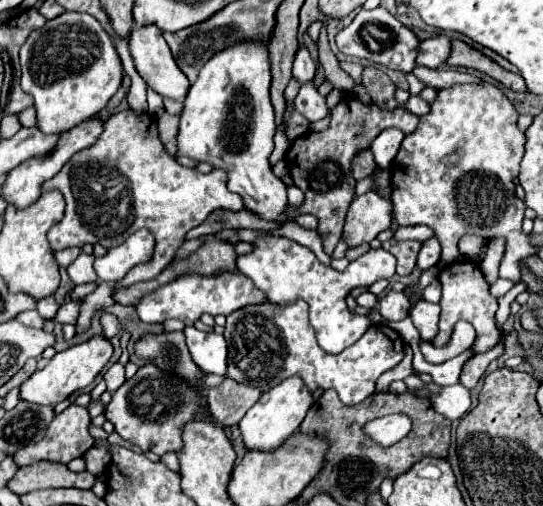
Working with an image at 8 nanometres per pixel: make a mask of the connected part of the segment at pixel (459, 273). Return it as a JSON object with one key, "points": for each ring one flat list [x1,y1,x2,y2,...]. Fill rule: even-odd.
{"points":[[455,260,449,262,447,266,441,268,437,280,441,282,443,288,443,298,439,302,441,306,441,320,439,320,439,334,435,336,433,344,447,344,447,336,451,334,451,328,455,326,457,320,467,320,473,324,473,328,477,330,477,340,473,344,475,352,487,352,491,350,499,340,501,340,501,332,499,326,495,322,495,312,497,312,497,298,491,296,487,282,483,280,483,272,479,268,479,264,471,262,471,260]]}

